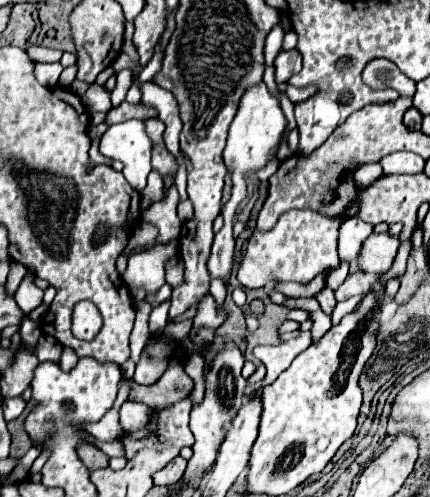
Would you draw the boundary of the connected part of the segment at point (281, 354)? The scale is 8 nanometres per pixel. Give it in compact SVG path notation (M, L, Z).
M301 332L297 338L293 338L289 342L283 342L283 344L277 344L277 346L257 346L253 350L253 354L265 364L267 374L265 374L265 378L261 382L253 386L247 384L244 396L250 395L260 387L264 388L271 384L275 380L275 376L279 376L279 372L283 372L283 368L287 368L287 364L291 364L291 360L299 352L303 352L303 348L307 348L307 344L311 344L311 342L313 342L311 334L309 332Z

